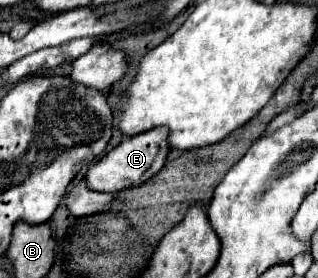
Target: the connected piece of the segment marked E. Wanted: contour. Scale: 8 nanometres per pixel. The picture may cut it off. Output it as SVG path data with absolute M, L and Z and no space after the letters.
M149 129L145 133L127 137L109 153L105 153L93 167L89 167L85 175L85 183L89 189L105 191L105 193L117 193L121 189L137 187L143 181L149 181L165 165L167 153L169 147L165 145L165 129Z

